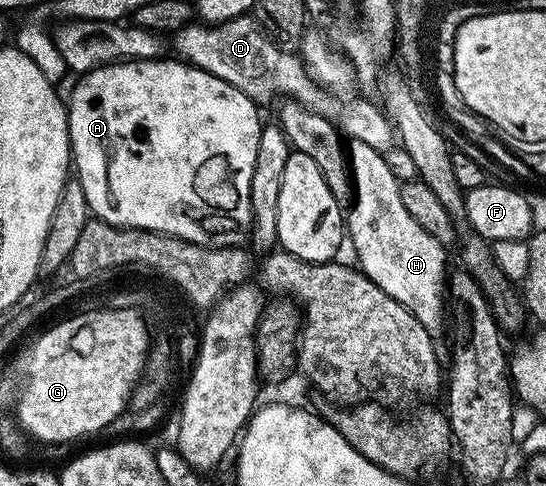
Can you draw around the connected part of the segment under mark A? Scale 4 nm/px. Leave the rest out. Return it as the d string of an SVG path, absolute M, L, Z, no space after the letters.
M177 58L166 59L128 59L117 63L109 63L85 72L82 79L74 87L70 99L68 95L68 110L66 120L70 130L70 149L72 152L72 167L76 172L76 181L84 189L84 197L88 197L91 212L105 223L117 227L131 227L141 231L155 231L161 235L174 235L189 243L201 247L242 247L247 242L252 231L252 165L256 165L256 145L260 141L263 120L258 120L259 104L255 103L240 89L236 89L228 81L208 73L204 69L193 66Z

